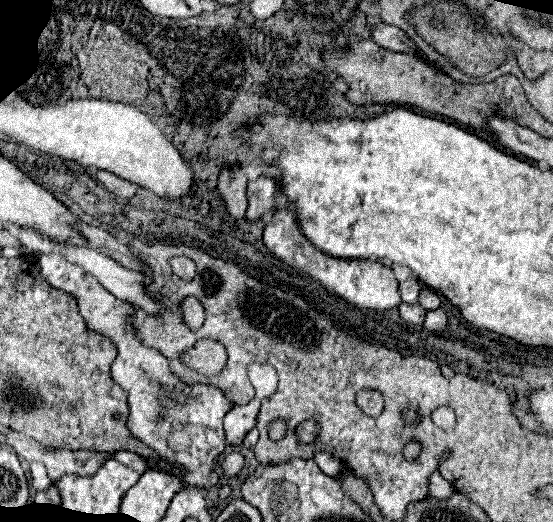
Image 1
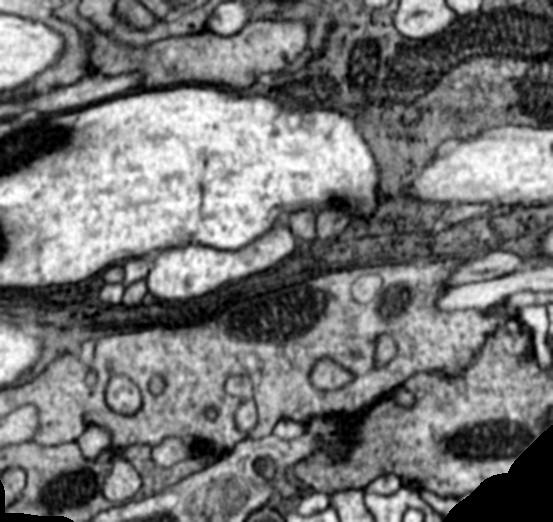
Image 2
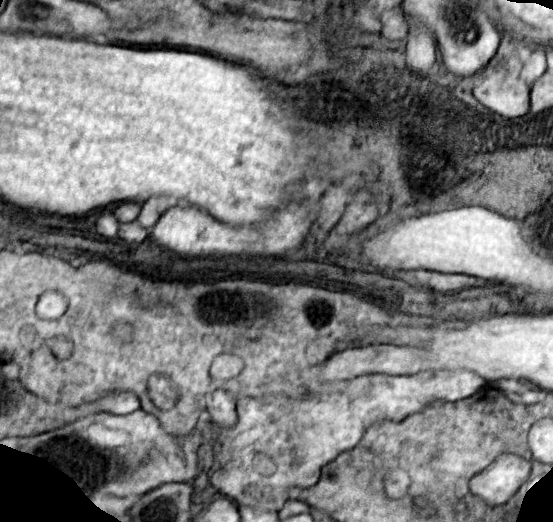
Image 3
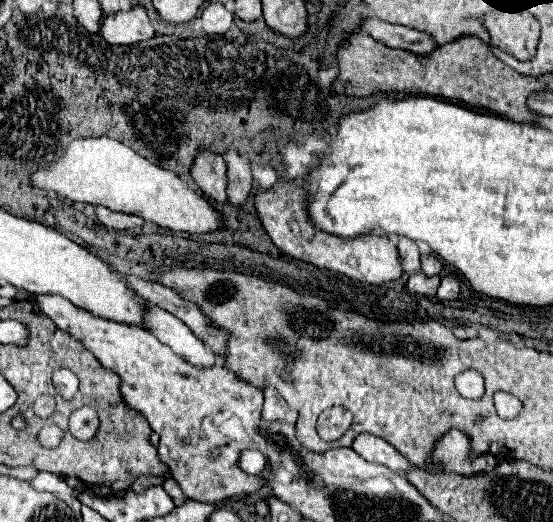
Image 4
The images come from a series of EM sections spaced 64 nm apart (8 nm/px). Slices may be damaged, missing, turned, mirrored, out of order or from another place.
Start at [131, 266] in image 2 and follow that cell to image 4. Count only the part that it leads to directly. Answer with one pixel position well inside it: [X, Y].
[409, 251]

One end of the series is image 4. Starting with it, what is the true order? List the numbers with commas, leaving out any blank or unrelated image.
4, 3, 1, 2

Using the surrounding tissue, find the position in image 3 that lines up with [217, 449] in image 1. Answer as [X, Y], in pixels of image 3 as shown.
[227, 452]

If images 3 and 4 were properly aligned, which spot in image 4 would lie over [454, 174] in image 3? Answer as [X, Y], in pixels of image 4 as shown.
[142, 115]

